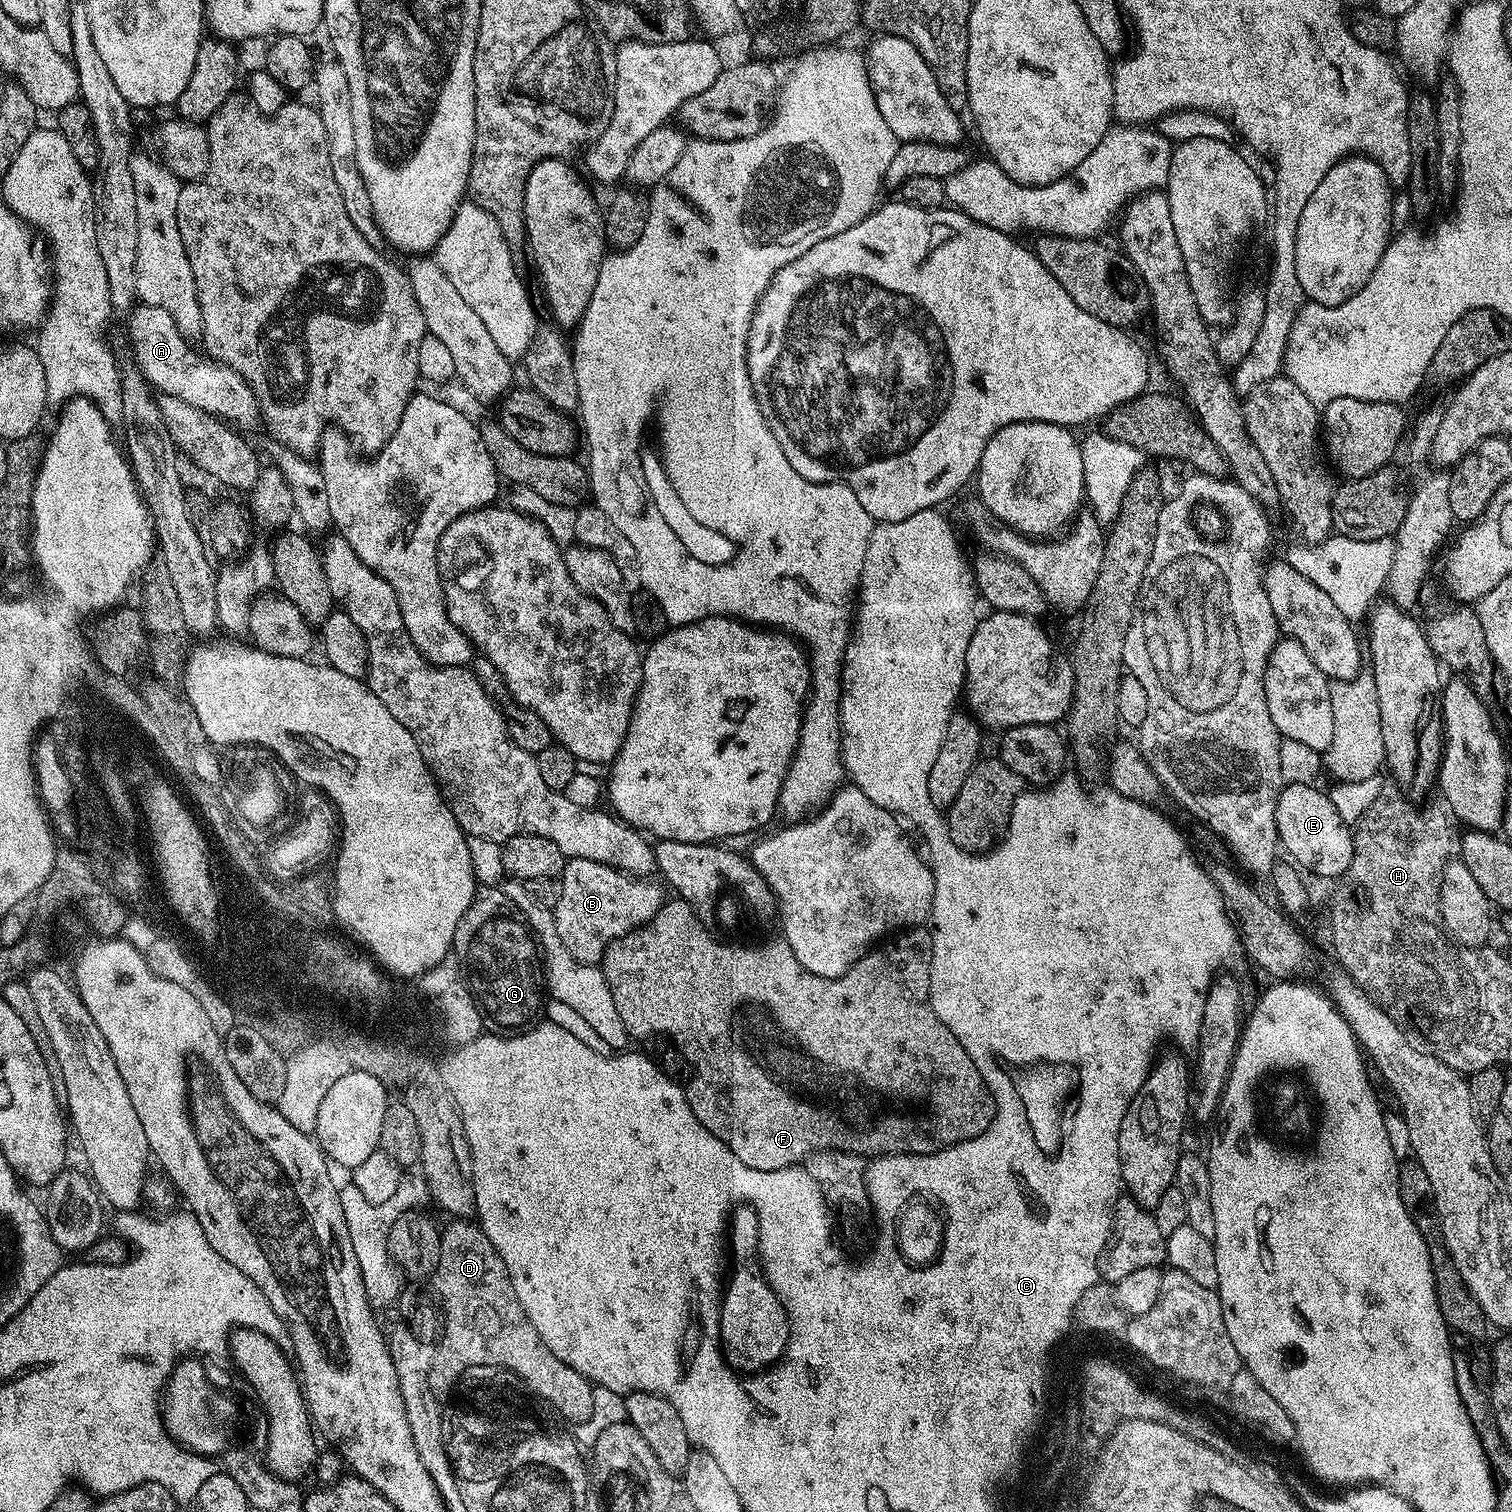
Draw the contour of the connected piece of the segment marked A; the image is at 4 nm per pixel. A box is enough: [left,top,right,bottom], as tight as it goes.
[128,303,260,430]

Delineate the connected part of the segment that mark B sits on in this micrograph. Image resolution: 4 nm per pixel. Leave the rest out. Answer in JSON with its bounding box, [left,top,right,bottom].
[552,858,666,966]

